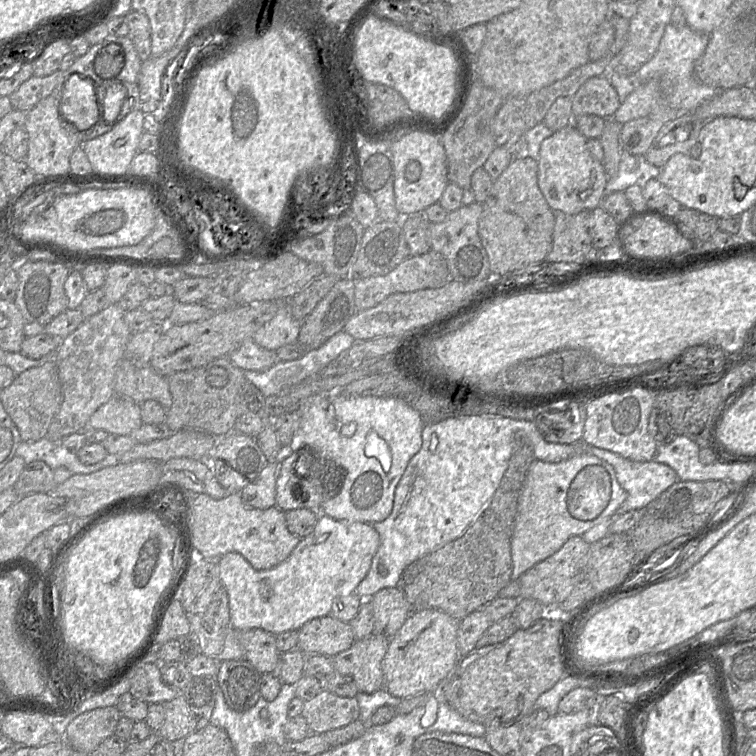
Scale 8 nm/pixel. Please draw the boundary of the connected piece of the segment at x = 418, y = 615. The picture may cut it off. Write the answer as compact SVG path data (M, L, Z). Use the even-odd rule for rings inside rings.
M438 609L412 611L390 638L382 659L384 688L397 698L439 693L439 685L447 679L459 660L457 633L460 620Z

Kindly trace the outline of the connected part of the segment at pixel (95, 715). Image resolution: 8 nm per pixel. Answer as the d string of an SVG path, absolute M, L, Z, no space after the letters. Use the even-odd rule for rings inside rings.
M116 706L86 711L68 724L64 739L77 751L89 754L106 738L114 735L121 716Z

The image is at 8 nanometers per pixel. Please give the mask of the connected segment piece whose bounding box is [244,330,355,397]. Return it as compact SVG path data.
M344 330L330 337L319 348L308 351L304 356L291 361L277 361L264 371L244 370L244 376L265 397L279 394L283 388L300 383L334 361L348 350L355 339Z

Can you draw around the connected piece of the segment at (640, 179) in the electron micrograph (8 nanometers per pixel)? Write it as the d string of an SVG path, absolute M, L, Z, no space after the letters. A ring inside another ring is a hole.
M622 151L618 171L608 177L605 194L625 191L632 185L643 188L647 181L658 178L660 172L661 168L650 164L643 155L632 155Z

